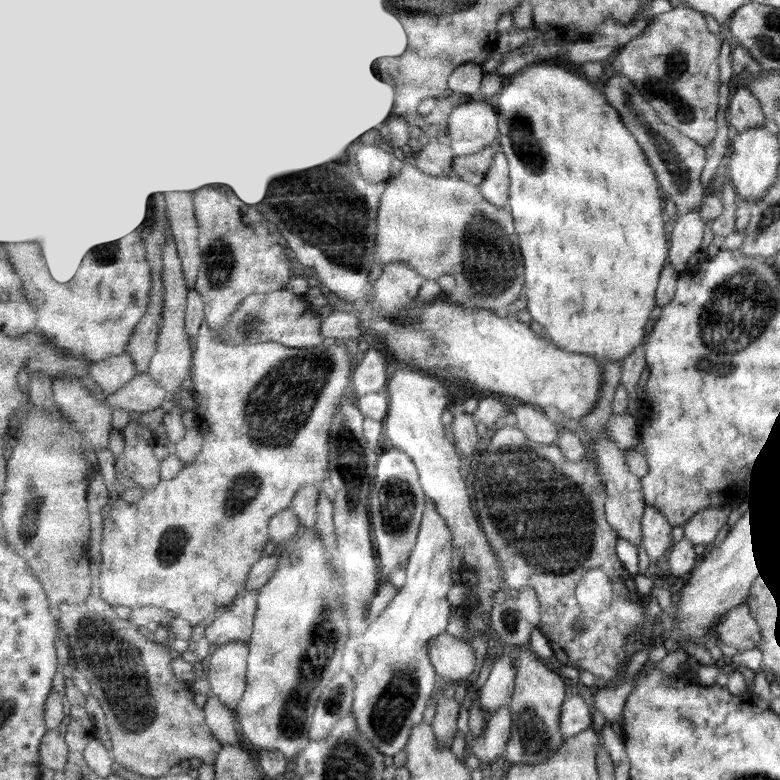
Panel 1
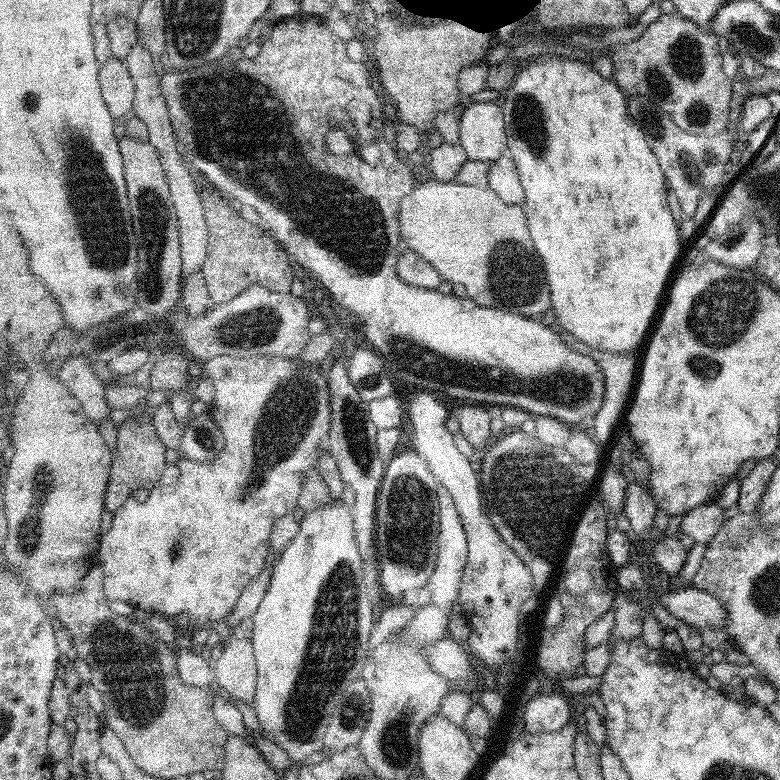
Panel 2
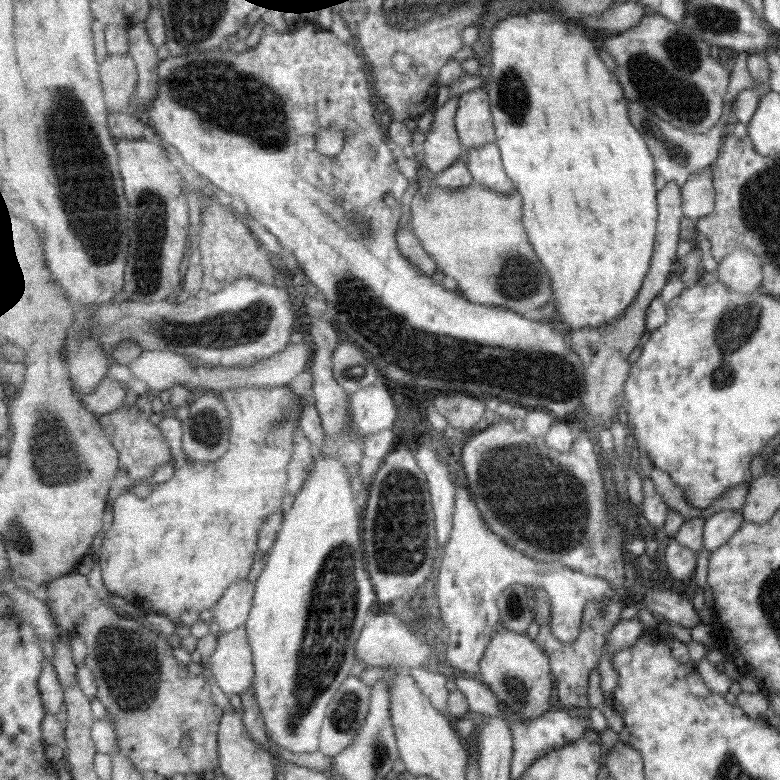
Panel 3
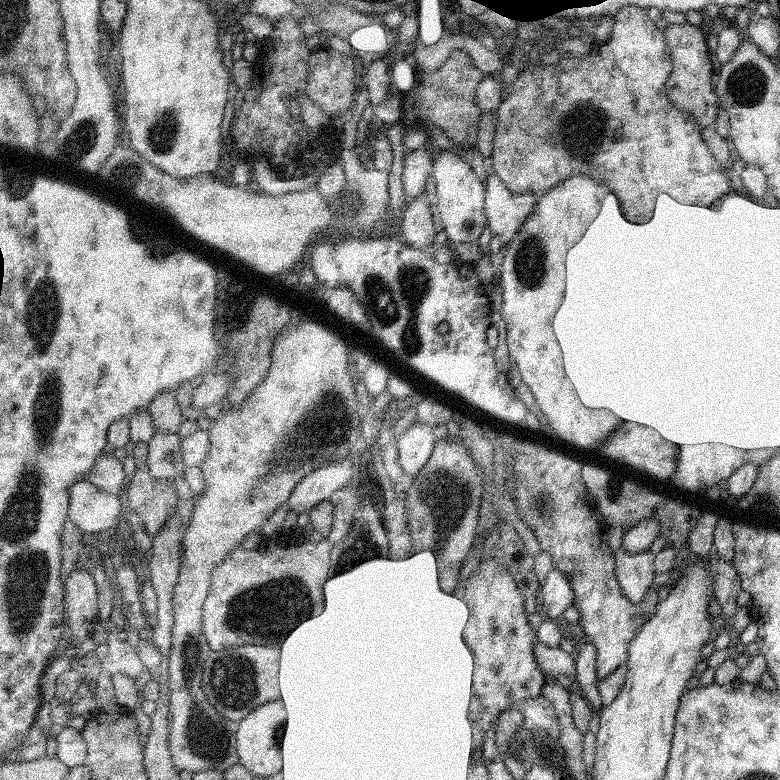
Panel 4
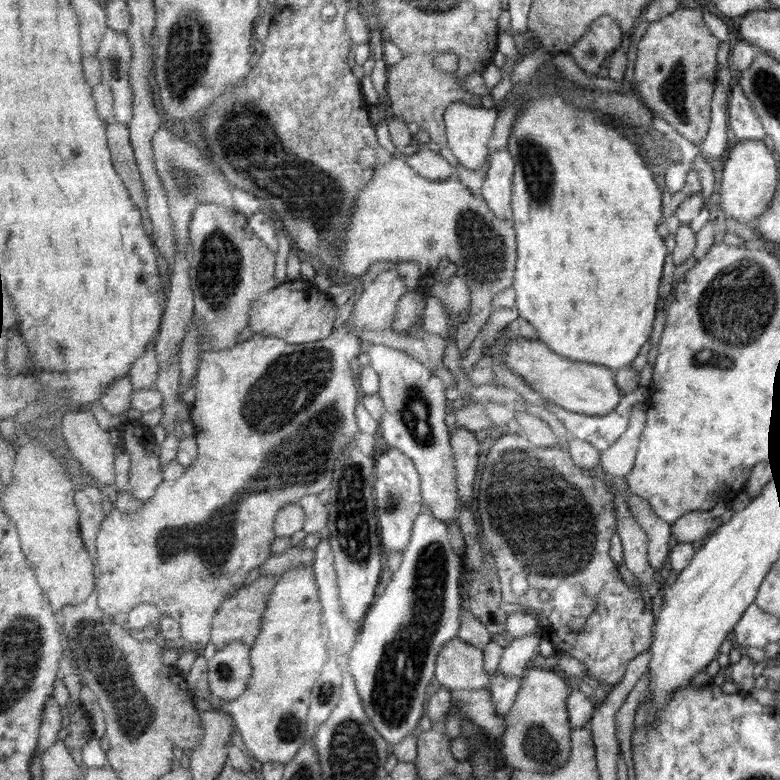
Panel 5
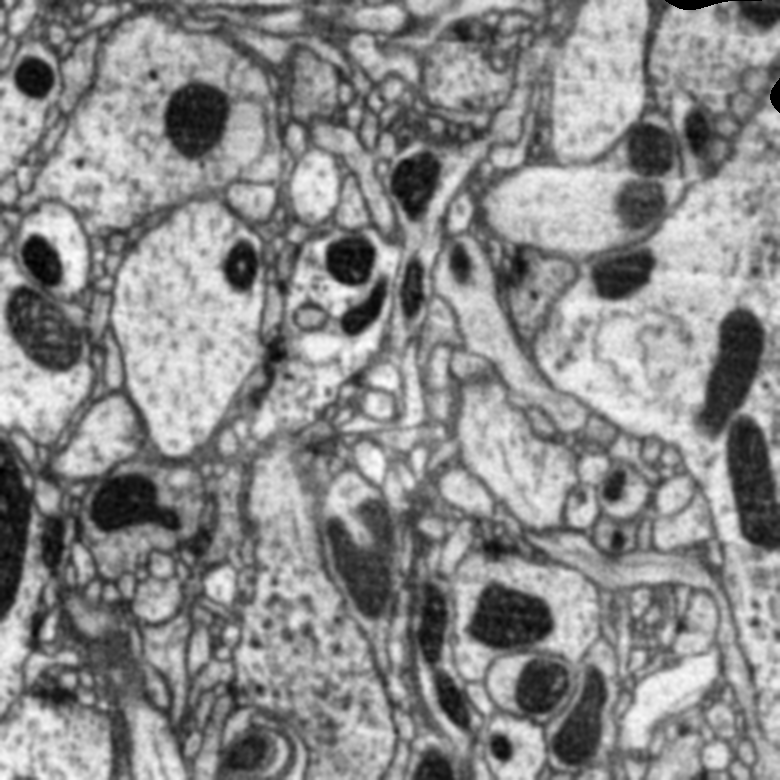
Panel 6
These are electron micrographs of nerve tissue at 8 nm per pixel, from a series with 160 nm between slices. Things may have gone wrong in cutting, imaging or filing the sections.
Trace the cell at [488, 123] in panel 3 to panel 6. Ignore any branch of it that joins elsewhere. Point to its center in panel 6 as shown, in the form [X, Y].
[313, 190]

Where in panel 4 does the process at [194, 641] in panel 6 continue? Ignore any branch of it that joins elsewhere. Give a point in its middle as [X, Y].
[587, 661]

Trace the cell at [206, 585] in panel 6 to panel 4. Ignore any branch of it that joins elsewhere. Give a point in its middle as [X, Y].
[558, 593]

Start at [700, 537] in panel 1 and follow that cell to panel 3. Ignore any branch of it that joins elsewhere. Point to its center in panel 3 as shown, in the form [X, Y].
[720, 528]

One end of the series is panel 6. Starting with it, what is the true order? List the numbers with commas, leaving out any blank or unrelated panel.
6, 4, 5, 1, 2, 3

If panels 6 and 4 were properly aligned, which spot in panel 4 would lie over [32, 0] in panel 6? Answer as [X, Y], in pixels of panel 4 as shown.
[745, 4]

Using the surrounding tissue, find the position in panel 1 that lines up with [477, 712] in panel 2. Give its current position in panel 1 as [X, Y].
[456, 701]

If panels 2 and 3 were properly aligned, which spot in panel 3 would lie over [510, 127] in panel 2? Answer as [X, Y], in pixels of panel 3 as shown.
[499, 121]

